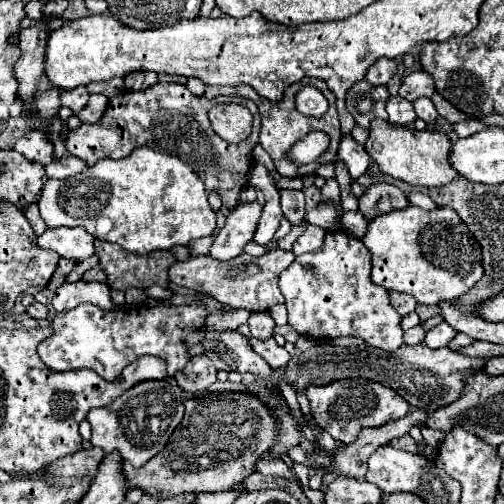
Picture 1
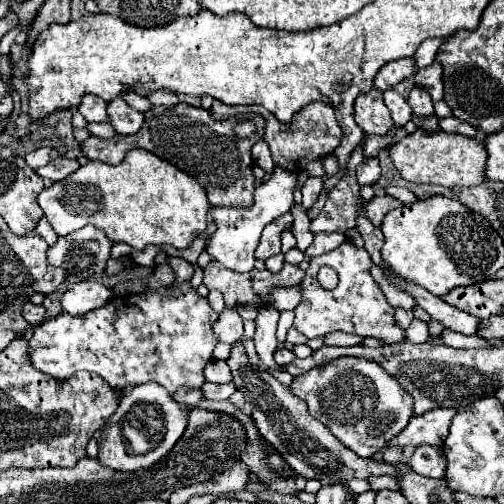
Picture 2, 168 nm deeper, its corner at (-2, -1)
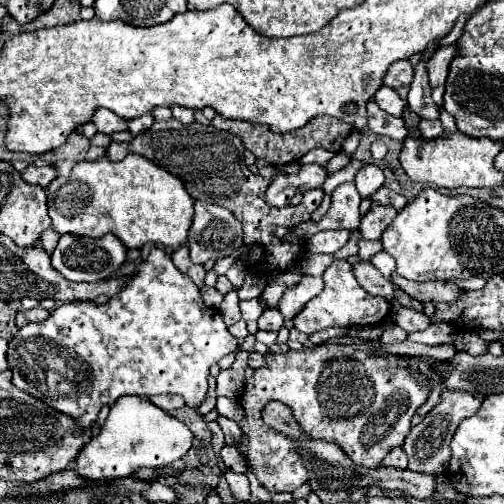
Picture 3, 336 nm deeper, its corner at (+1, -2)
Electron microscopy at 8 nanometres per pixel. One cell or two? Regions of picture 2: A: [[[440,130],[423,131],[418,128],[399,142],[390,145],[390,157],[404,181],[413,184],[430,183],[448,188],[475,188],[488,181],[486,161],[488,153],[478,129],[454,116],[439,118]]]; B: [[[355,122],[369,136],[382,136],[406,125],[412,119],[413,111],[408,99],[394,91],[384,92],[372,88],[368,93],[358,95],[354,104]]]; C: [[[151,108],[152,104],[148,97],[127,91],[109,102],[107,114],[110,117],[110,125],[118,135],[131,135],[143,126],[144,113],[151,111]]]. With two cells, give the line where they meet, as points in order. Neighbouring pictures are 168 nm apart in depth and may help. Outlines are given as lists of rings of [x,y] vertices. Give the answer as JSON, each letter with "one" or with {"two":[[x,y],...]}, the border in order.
{"A":{"two":[[440,130],[459,133],[464,136],[478,137]]},"B":{"two":[[384,92],[383,101],[390,113],[395,128]]},"C":{"two":[[122,96],[131,106],[143,114]]}}

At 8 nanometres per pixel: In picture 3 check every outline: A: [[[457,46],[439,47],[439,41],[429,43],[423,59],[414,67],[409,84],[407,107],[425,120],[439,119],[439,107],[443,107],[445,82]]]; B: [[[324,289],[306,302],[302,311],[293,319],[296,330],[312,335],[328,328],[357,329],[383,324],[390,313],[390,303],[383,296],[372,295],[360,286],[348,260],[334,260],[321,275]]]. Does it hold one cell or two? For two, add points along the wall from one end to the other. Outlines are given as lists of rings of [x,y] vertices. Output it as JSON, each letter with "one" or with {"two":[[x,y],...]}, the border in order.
{"A":{"two":[[439,47],[425,62],[428,84],[431,90],[430,97],[438,107]]},"B":"one"}

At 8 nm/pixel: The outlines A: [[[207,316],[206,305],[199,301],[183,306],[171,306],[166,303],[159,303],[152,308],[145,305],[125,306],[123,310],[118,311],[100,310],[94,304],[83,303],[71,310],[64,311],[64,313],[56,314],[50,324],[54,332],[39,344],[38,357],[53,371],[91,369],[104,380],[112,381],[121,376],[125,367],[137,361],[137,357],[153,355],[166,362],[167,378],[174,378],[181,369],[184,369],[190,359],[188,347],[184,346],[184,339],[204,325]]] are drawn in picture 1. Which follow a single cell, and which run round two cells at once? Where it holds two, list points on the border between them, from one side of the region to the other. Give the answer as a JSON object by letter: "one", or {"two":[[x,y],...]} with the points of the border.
{"A":"one"}

